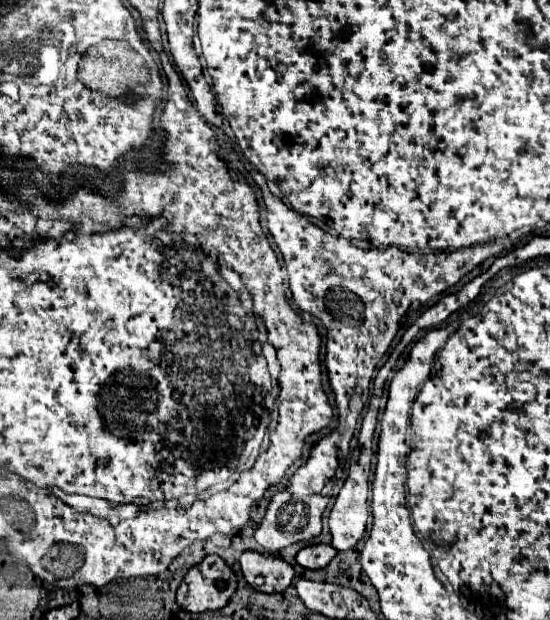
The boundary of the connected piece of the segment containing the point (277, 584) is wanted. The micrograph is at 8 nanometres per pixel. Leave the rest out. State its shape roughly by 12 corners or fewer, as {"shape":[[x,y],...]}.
{"shape":[[244,552],[242,574],[264,594],[284,592],[294,568],[258,552]]}

